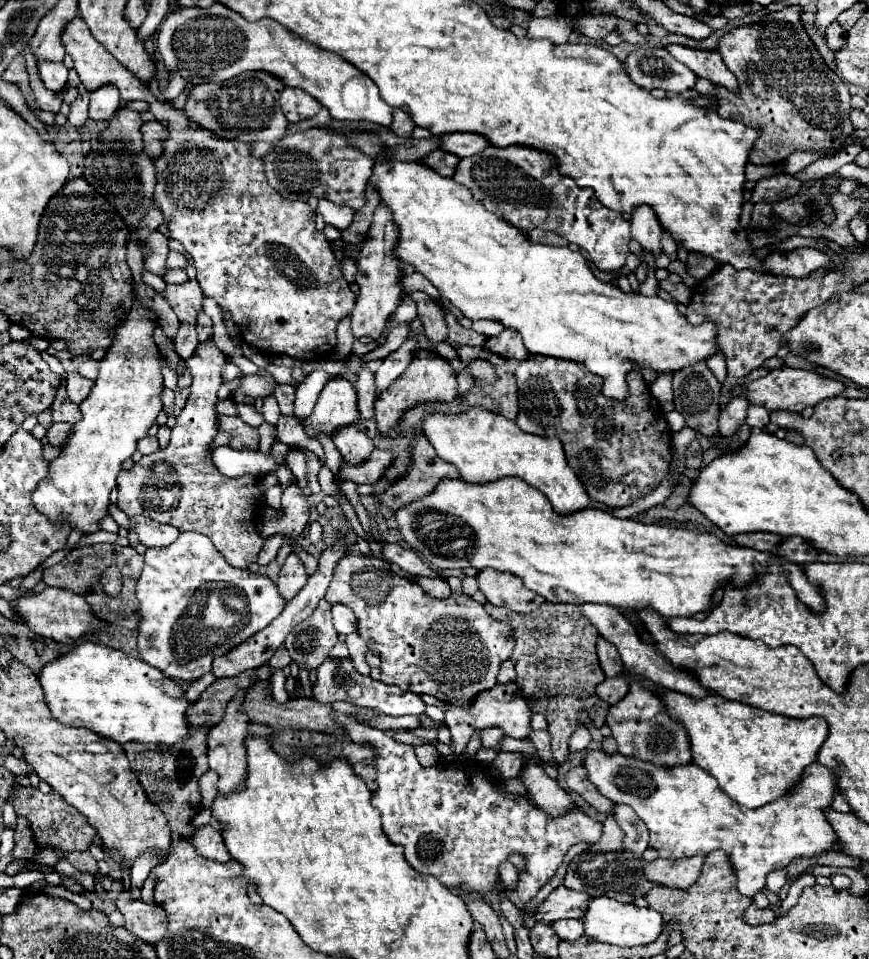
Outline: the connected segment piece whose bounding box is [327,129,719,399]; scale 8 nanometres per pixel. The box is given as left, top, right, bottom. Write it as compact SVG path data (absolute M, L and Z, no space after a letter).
M359 129L327 131L331 135L345 135L345 139L355 149L373 159L373 175L369 177L369 185L379 191L381 203L393 213L393 221L399 233L399 239L395 243L397 259L413 265L417 273L425 275L439 289L441 299L447 299L471 321L501 321L505 327L521 333L523 345L529 353L585 363L591 373L603 377L603 395L613 399L625 397L625 375L631 369L631 363L637 363L639 367L647 365L657 373L663 373L693 365L719 351L719 347L715 345L713 323L691 327L687 319L677 313L673 301L663 301L661 297L645 297L639 293L623 293L611 283L601 283L591 273L587 261L579 251L571 251L569 247L531 243L523 235L523 231L515 229L513 225L505 223L503 219L489 213L483 205L479 205L479 201L473 199L467 187L455 183L449 177L439 177L435 169L423 165L421 161L397 161L387 157L389 147L383 145L377 133Z

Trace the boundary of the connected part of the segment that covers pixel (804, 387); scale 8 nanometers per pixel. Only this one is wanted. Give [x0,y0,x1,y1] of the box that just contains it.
[747,367,847,413]

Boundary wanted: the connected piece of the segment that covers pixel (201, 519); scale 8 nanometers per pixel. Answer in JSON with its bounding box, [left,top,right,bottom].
[117,341,263,569]

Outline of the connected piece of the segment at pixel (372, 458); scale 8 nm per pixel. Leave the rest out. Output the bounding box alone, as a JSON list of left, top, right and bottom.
[335,449,393,485]

